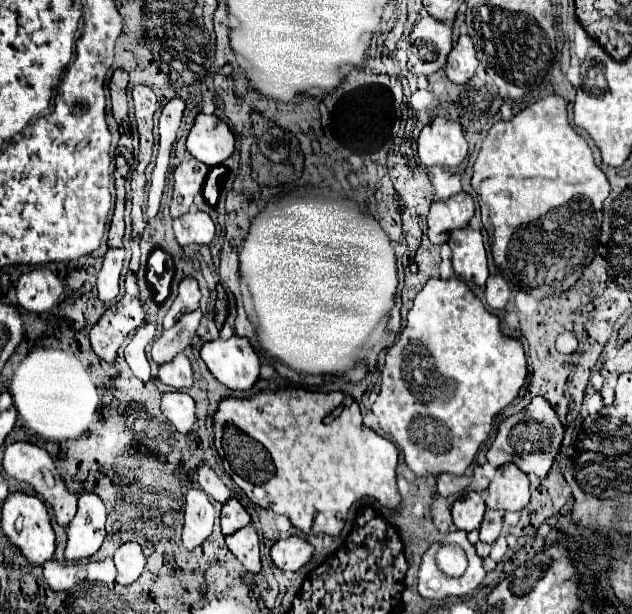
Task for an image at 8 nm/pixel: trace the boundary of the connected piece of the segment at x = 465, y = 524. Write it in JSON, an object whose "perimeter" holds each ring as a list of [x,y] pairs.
{"perimeter":[[[464,493],[460,499],[452,503],[452,517],[454,525],[462,531],[474,531],[480,529],[486,513],[486,503],[480,493]]]}

